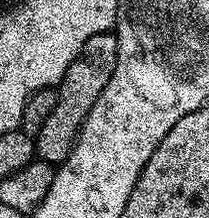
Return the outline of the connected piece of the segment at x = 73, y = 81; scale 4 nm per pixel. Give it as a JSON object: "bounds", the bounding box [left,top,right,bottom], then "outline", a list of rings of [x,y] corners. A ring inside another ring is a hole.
{"bounds":[33,32,117,167],"outline":[[[114,32],[93,35],[93,39],[81,47],[77,59],[60,79],[57,107],[53,107],[49,119],[45,119],[45,123],[41,123],[39,130],[33,134],[38,160],[48,161],[57,167],[73,151],[81,127],[89,111],[93,111],[93,103],[97,103],[97,95],[101,95],[101,91],[105,91],[105,83],[113,79],[113,67],[117,67],[117,39]]]}

